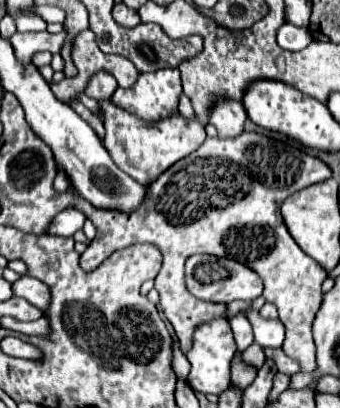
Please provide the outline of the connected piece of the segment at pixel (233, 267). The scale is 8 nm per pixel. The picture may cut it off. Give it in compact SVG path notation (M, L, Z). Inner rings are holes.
M213 255L189 257L185 263L185 283L187 283L187 289L191 291L191 295L195 295L197 299L203 299L203 301L211 301L211 303L231 303L237 299L253 301L255 297L259 297L263 293L263 281L255 271L251 271L249 267L245 267L233 259L213 257Z

